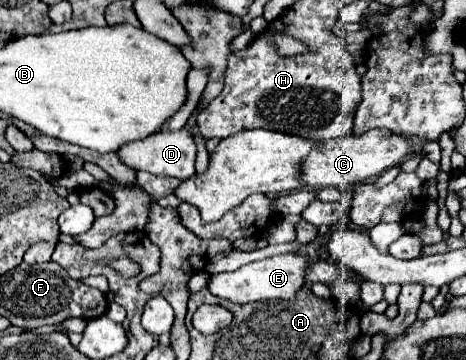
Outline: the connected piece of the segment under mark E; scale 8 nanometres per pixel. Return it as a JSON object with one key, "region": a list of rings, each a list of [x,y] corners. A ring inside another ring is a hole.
{"region":[[[286,253],[286,255],[274,255],[262,261],[254,261],[248,265],[242,265],[240,269],[232,271],[232,273],[216,273],[210,275],[208,281],[208,291],[214,297],[220,299],[228,299],[232,303],[254,303],[254,301],[270,301],[270,299],[294,299],[296,291],[300,287],[304,287],[304,271],[310,263],[314,263],[316,259],[304,257],[304,255],[296,255],[296,253]]]}

